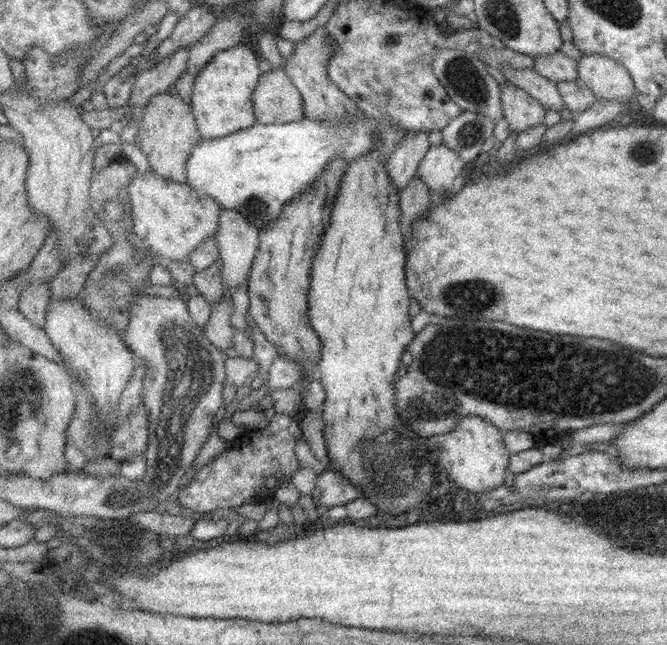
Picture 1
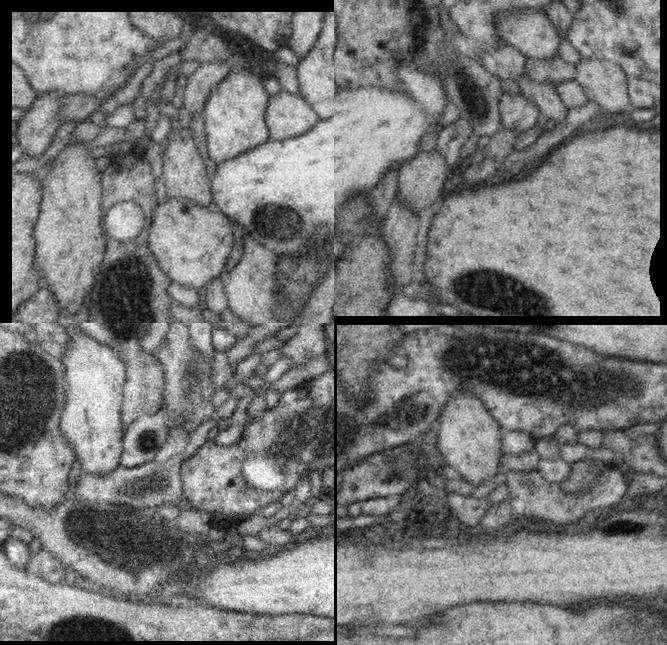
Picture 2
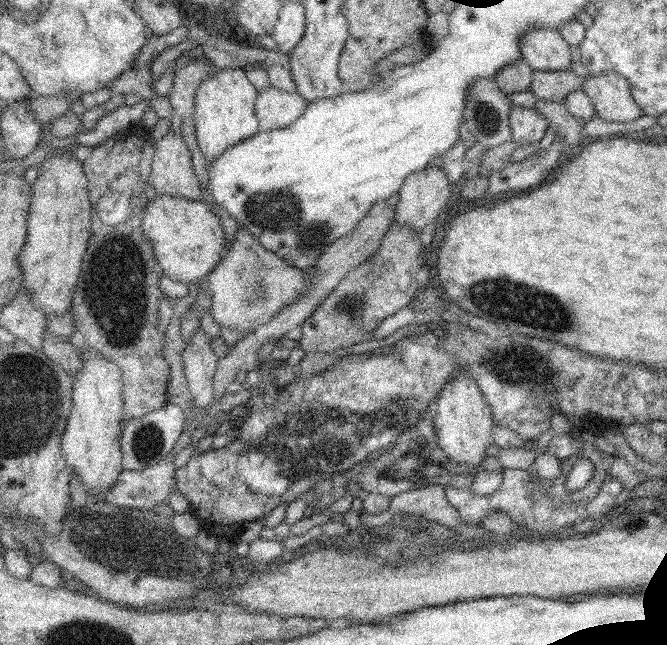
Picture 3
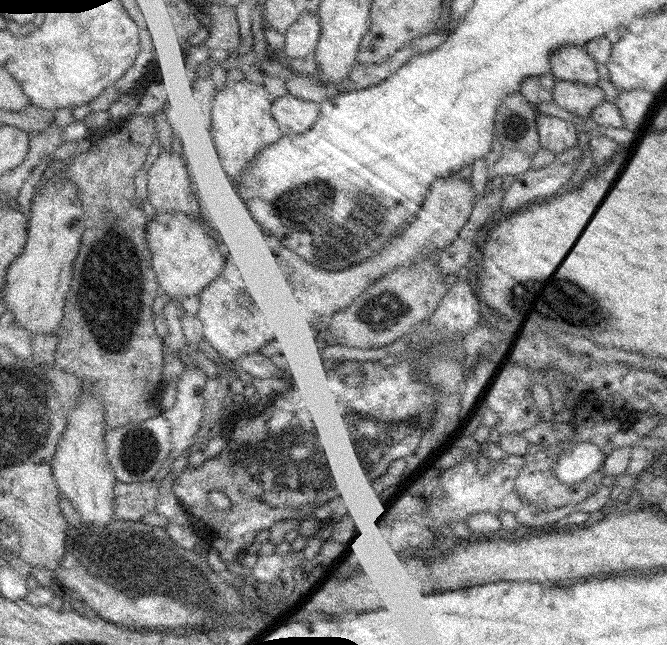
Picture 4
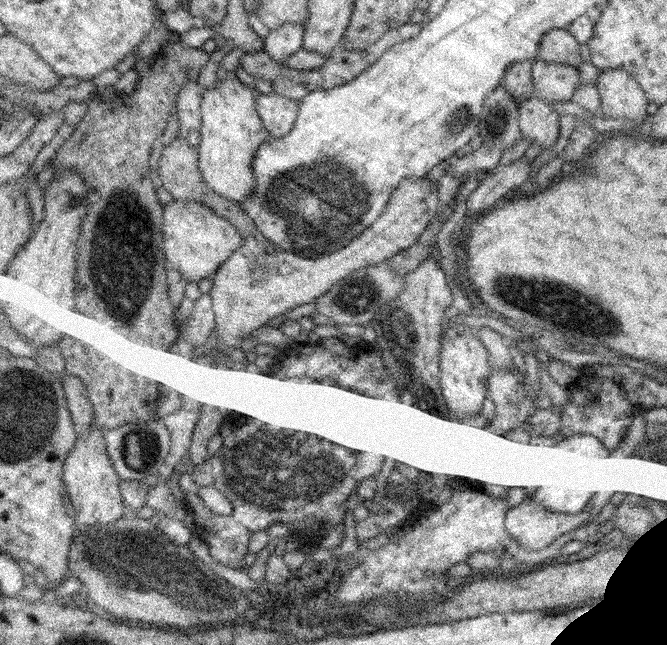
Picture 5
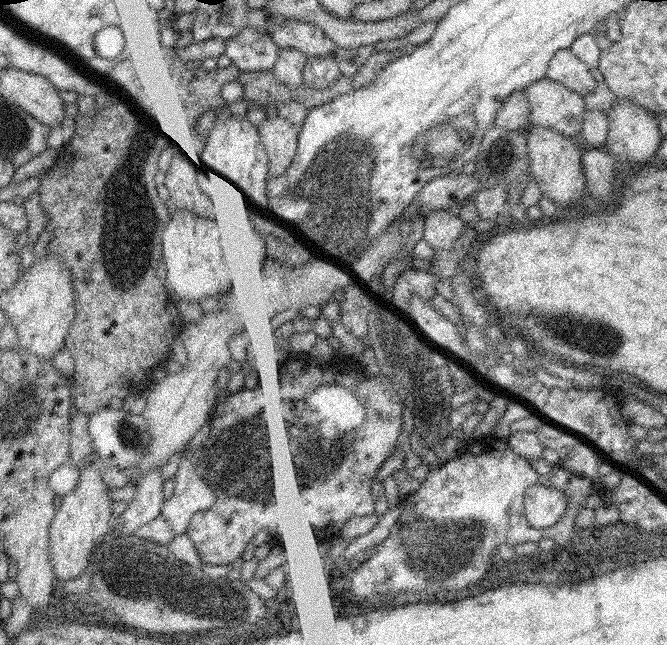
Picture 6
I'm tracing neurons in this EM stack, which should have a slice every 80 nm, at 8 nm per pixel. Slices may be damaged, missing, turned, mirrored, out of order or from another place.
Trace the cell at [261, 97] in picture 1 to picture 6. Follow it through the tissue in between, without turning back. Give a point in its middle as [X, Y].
[283, 139]

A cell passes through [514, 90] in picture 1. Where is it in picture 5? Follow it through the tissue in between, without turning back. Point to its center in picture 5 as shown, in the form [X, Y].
[538, 123]

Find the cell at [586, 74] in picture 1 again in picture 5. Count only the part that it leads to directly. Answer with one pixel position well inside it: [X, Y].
[619, 96]

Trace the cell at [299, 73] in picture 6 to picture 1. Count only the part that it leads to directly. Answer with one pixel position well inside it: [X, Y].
[304, 2]

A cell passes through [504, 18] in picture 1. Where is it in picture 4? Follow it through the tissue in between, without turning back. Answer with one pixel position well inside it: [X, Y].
[572, 63]

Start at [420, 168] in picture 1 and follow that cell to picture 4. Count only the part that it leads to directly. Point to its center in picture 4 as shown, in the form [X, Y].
[245, 308]

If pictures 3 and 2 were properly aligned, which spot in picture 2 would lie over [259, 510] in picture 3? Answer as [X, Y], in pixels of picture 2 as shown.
[259, 506]

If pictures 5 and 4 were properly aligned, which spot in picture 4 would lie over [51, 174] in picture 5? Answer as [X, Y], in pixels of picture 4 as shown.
[41, 199]

